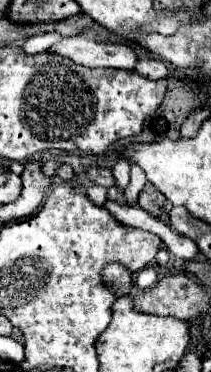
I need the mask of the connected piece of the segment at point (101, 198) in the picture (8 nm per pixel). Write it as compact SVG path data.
M91 186L91 188L87 188L87 196L95 202L95 204L99 204L99 206L103 206L105 202L107 202L107 188L101 188L101 186Z

